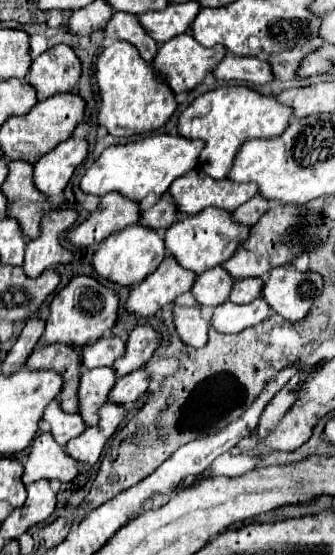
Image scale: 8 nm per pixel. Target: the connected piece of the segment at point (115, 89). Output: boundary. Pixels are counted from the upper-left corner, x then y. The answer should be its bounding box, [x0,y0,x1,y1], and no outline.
[96,42,178,138]

